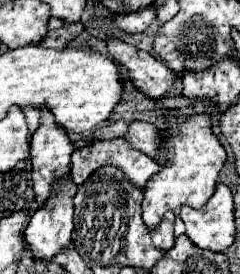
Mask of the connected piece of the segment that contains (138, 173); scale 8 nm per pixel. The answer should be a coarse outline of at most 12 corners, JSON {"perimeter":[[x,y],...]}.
{"perimeter":[[123,138],[75,150],[71,176],[79,186],[95,168],[119,166],[139,188],[159,170]]}

